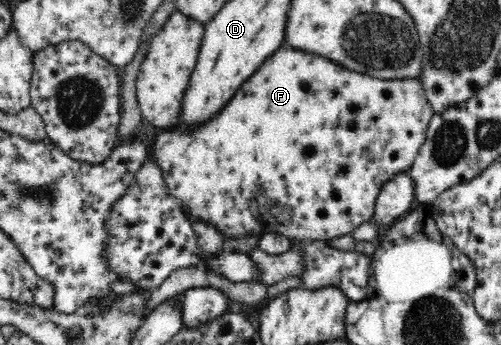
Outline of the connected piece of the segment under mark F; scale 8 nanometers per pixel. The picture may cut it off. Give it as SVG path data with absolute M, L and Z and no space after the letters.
M282 45L268 59L265 59L246 81L242 82L240 89L234 93L234 97L212 119L199 121L200 124L198 122L179 124L172 130L151 132L148 141L158 164L162 166L170 194L182 200L186 217L190 221L192 218L206 220L215 229L233 239L234 237L252 237L252 235L262 237L264 233L276 232L290 240L328 242L350 234L362 223L373 221L376 199L380 191L392 177L400 173L409 173L426 139L427 129L434 114L434 110L427 101L421 80L380 80L348 69L344 64L328 57L294 48L294 46Z

